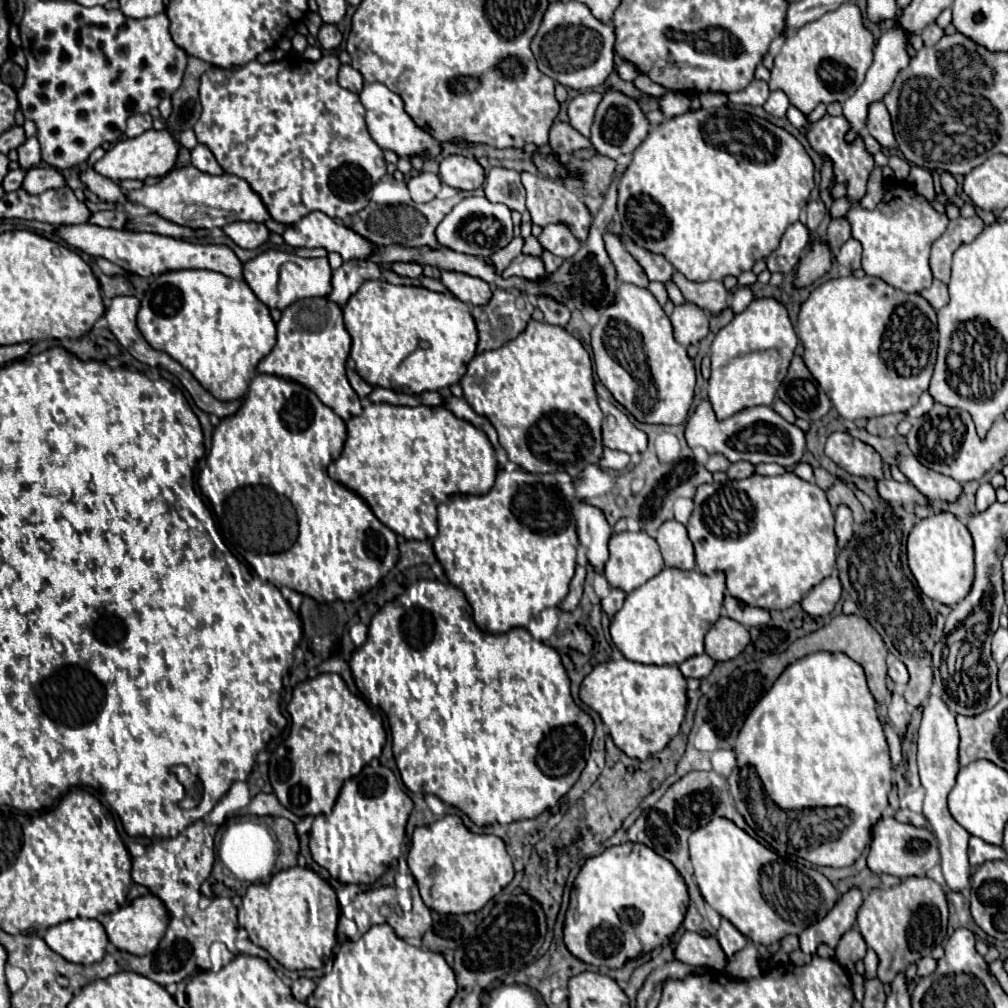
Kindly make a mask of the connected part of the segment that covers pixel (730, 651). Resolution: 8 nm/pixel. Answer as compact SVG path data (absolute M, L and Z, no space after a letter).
M724 616L706 634L706 654L716 662L732 660L746 648L748 642L748 630L742 624L736 624L736 620L728 620Z

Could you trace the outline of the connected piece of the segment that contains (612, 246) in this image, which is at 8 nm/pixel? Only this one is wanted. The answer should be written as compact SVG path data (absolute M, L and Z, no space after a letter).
M606 232L606 234L604 234L604 242L606 242L608 256L610 256L610 260L612 260L614 266L616 266L618 280L620 280L620 282L630 282L630 284L636 284L636 286L648 286L648 278L644 276L644 270L642 270L640 264L636 264L636 260L624 250L622 242L620 242L612 232Z

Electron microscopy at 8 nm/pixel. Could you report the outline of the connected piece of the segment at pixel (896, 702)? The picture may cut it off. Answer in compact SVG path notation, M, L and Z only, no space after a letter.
M892 694L890 696L890 704L888 704L888 720L894 724L896 732L900 738L906 736L908 724L910 724L910 708L906 704L906 700L900 694Z

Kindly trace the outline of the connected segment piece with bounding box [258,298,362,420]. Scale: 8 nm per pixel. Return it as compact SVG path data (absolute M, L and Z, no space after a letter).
M304 298L282 310L278 342L258 364L258 372L284 376L312 388L318 398L342 420L360 416L362 404L346 378L346 360L350 354L350 334L342 322L342 308L328 298Z

